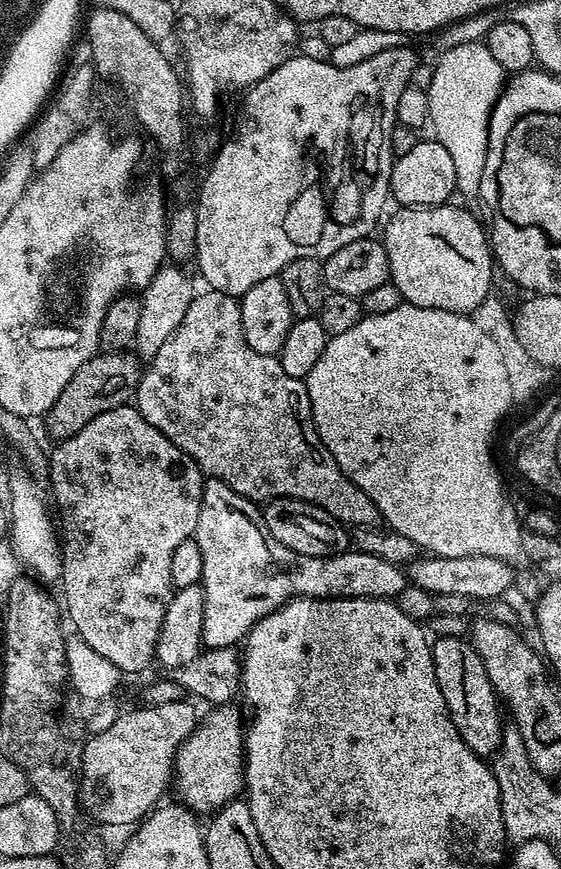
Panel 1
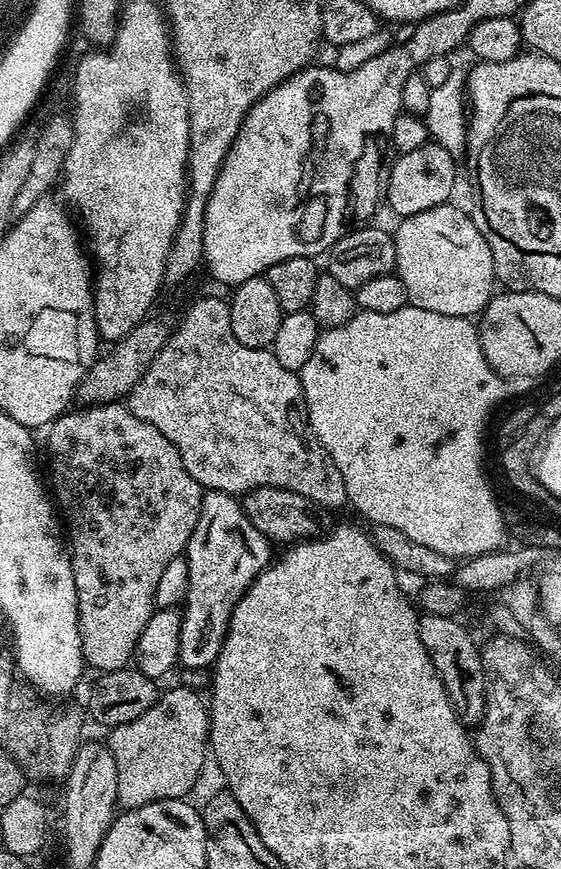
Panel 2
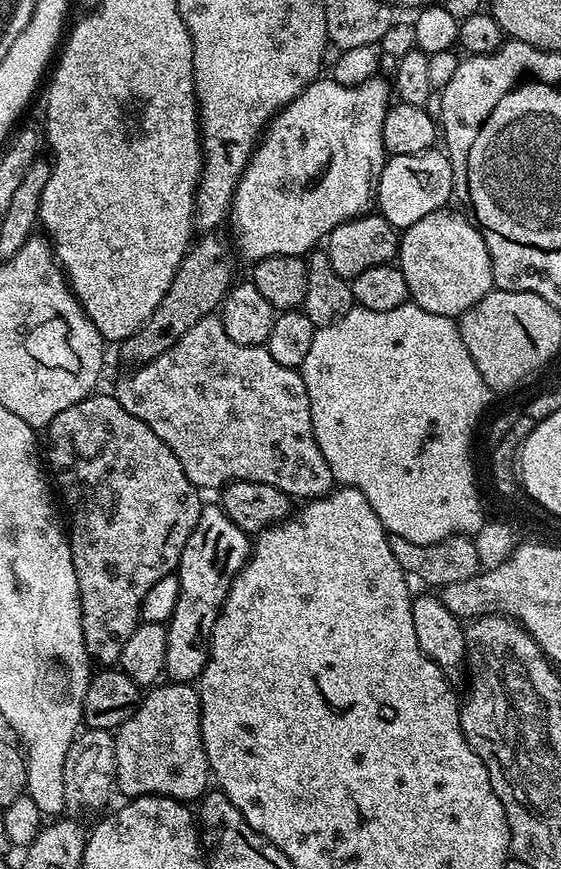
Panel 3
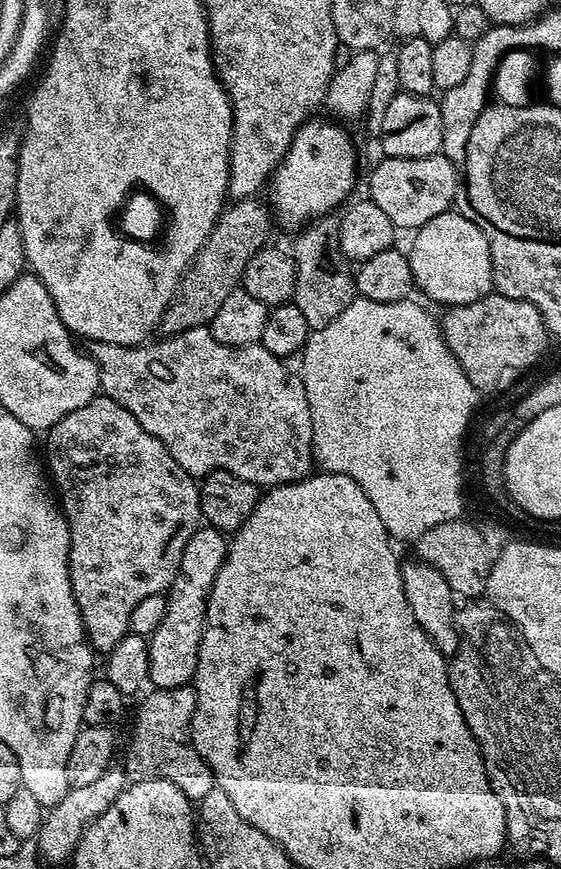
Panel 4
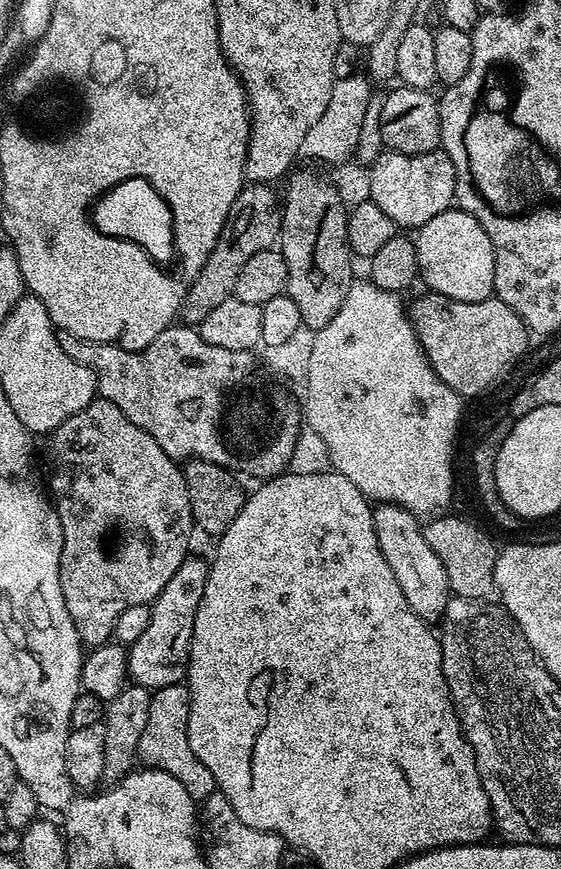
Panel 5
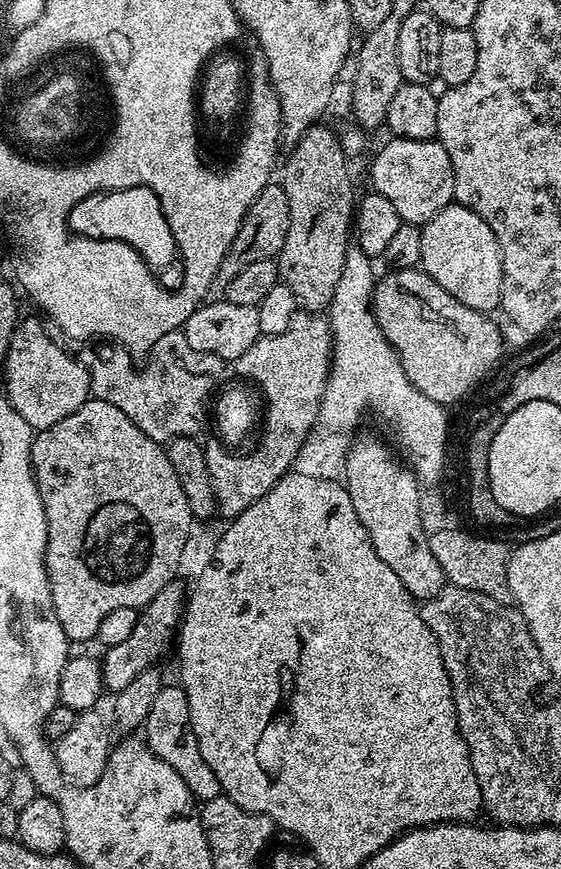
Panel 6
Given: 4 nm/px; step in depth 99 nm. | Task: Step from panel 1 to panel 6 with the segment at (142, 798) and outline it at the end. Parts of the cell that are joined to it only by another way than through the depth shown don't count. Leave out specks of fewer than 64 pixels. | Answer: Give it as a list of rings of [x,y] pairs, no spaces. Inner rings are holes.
[[[168,682],[162,690],[158,690],[158,695],[154,697],[154,706],[150,706],[150,714],[142,725],[143,732],[143,739],[150,751],[162,758],[162,762],[166,762],[166,766],[170,766],[170,770],[174,770],[174,774],[182,778],[182,782],[186,782],[197,801],[203,802],[222,795],[218,778],[214,778],[214,770],[206,766],[206,758],[202,758],[202,750],[198,750],[198,738],[194,738],[190,722],[190,706],[179,683]]]

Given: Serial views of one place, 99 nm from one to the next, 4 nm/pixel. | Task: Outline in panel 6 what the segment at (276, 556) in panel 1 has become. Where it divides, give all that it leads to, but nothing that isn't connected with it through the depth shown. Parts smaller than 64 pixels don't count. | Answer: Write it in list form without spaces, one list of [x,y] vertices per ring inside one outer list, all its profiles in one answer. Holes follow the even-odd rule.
[[[173,582],[162,586],[158,594],[146,607],[139,609],[136,617],[136,625],[130,635],[118,646],[107,649],[100,660],[100,669],[104,679],[104,687],[109,693],[115,694],[122,691],[133,678],[138,678],[142,670],[153,667],[159,656],[168,652],[168,647],[173,647],[178,636],[180,621],[186,611],[186,588],[180,582]]]

